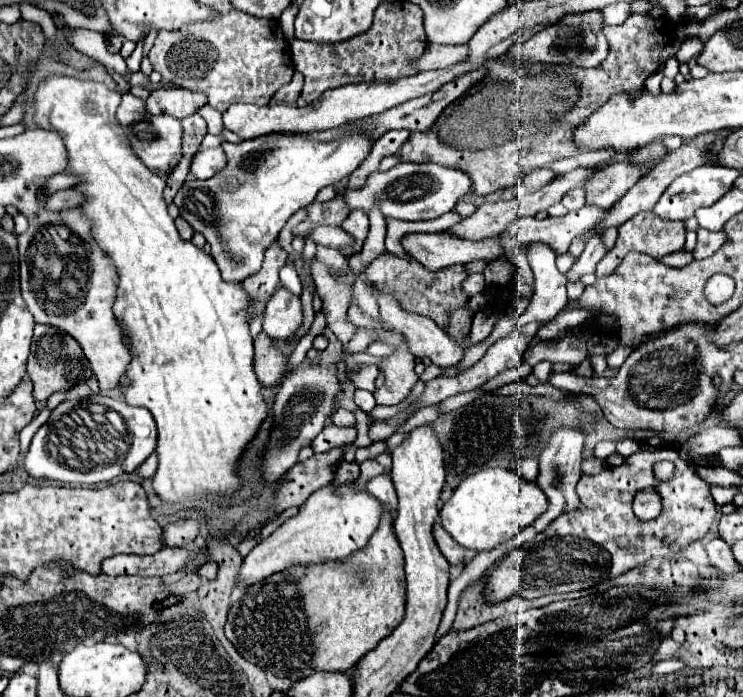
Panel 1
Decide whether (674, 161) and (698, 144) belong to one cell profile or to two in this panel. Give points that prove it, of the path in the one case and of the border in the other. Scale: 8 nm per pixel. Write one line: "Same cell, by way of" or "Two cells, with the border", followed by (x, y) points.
Same cell, by way of (686, 153)

